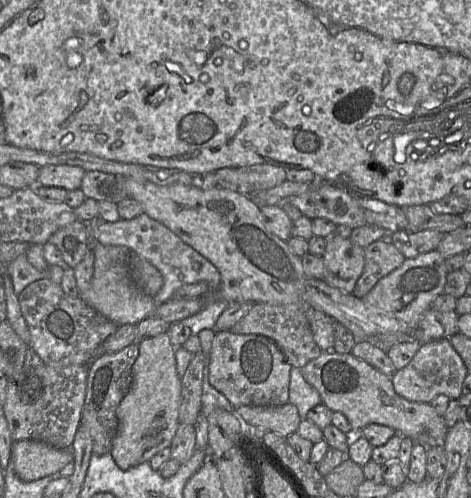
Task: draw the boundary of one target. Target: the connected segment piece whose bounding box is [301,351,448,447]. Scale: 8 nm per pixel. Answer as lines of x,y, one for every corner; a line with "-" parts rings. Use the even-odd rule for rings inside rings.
324,351
302,367
301,373
319,392
322,403
332,412
341,412
347,417
353,435
360,433
369,424
380,424
426,447
444,447
448,432
444,417
440,416
430,403
411,402
399,396
395,392
391,377
351,353

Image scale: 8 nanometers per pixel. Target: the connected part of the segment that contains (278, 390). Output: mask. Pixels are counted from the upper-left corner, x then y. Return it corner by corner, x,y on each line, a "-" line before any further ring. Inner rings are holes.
216,332
209,354
208,379
234,408
288,403
291,369
292,366
276,343
263,335

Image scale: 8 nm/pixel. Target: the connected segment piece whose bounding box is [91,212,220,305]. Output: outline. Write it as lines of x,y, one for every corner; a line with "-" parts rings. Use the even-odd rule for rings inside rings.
145,212
128,220
120,218
115,222
99,221
92,230
91,239
103,245
126,246
134,255
153,264
163,276
163,286
154,296
154,300
158,305
172,300
176,289
185,284
206,281
213,293
216,293
220,286
220,272
207,258
183,242
165,225
149,217
-
194,261
201,263
198,272
192,268

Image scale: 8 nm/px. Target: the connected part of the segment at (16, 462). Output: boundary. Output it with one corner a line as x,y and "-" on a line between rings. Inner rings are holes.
37,440
12,441
11,460
16,475
25,482
59,472
73,461
71,447
58,449

